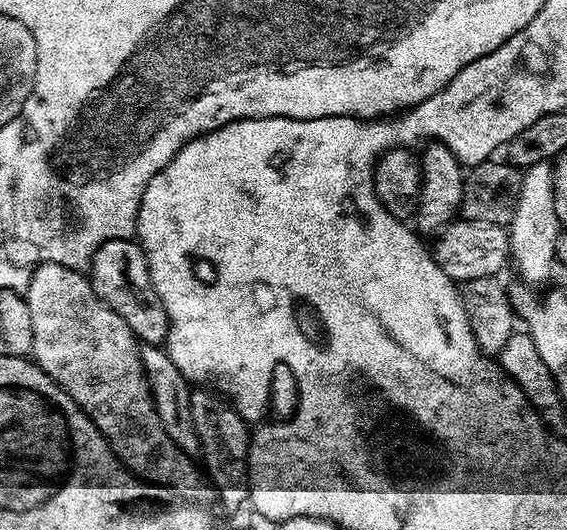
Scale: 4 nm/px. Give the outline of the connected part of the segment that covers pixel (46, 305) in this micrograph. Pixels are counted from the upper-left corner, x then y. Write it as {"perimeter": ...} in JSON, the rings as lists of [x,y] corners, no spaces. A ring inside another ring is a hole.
{"perimeter":[[[47,261],[39,265],[30,275],[30,282],[24,290],[26,306],[32,323],[32,360],[40,366],[49,377],[72,398],[89,417],[90,422],[102,432],[106,442],[114,451],[114,456],[139,478],[163,486],[179,485],[182,489],[198,489],[202,485],[203,474],[193,465],[187,454],[176,448],[158,449],[159,430],[149,416],[137,421],[130,413],[138,413],[142,409],[141,401],[147,392],[146,376],[142,373],[142,360],[138,355],[140,348],[134,333],[124,323],[124,319],[110,315],[98,321],[98,309],[103,308],[102,301],[90,286],[89,276],[77,269],[69,269]]]}

